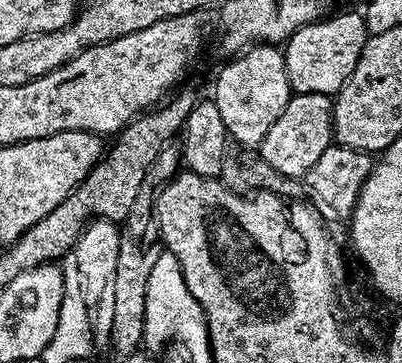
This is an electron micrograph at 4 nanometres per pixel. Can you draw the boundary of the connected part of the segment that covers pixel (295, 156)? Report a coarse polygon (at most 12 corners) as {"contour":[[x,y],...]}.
{"contour":[[293,93],[258,155],[307,178],[334,144],[327,93]]}

